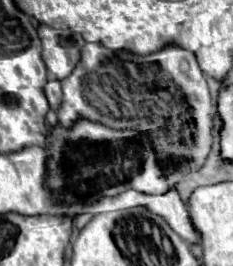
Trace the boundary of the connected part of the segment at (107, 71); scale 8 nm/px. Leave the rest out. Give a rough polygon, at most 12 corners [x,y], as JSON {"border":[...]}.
{"border":[[86,44],[58,122],[150,138],[170,176],[212,146],[196,56]]}

